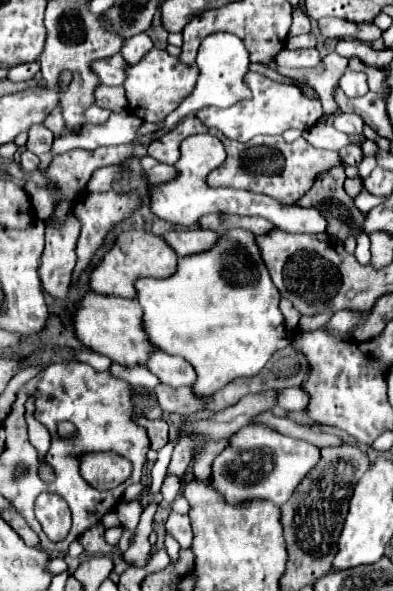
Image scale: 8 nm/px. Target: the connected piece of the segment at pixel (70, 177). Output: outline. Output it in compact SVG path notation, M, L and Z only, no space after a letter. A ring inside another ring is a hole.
M109 146L109 148L97 148L97 150L71 150L67 154L59 154L53 158L49 168L45 170L47 178L53 178L57 182L57 190L65 194L67 198L75 198L85 188L85 182L89 180L91 172L101 166L119 164L127 154L131 154L133 146Z

